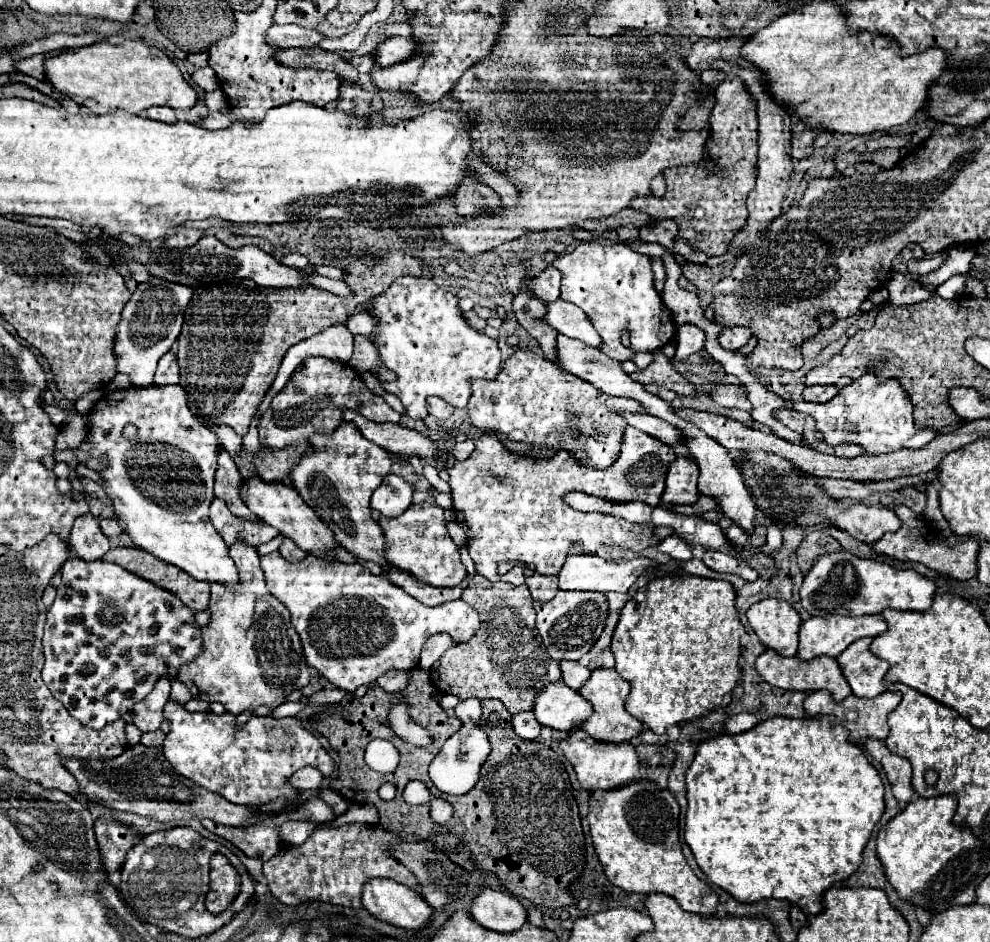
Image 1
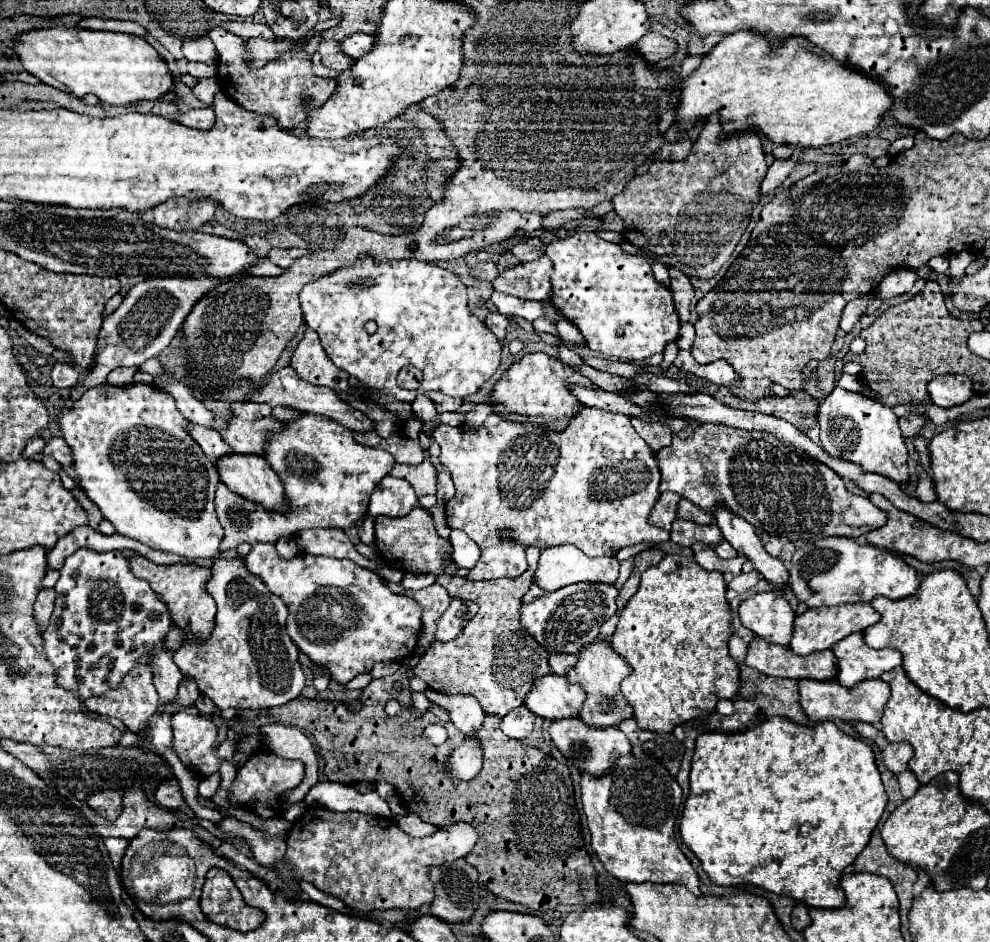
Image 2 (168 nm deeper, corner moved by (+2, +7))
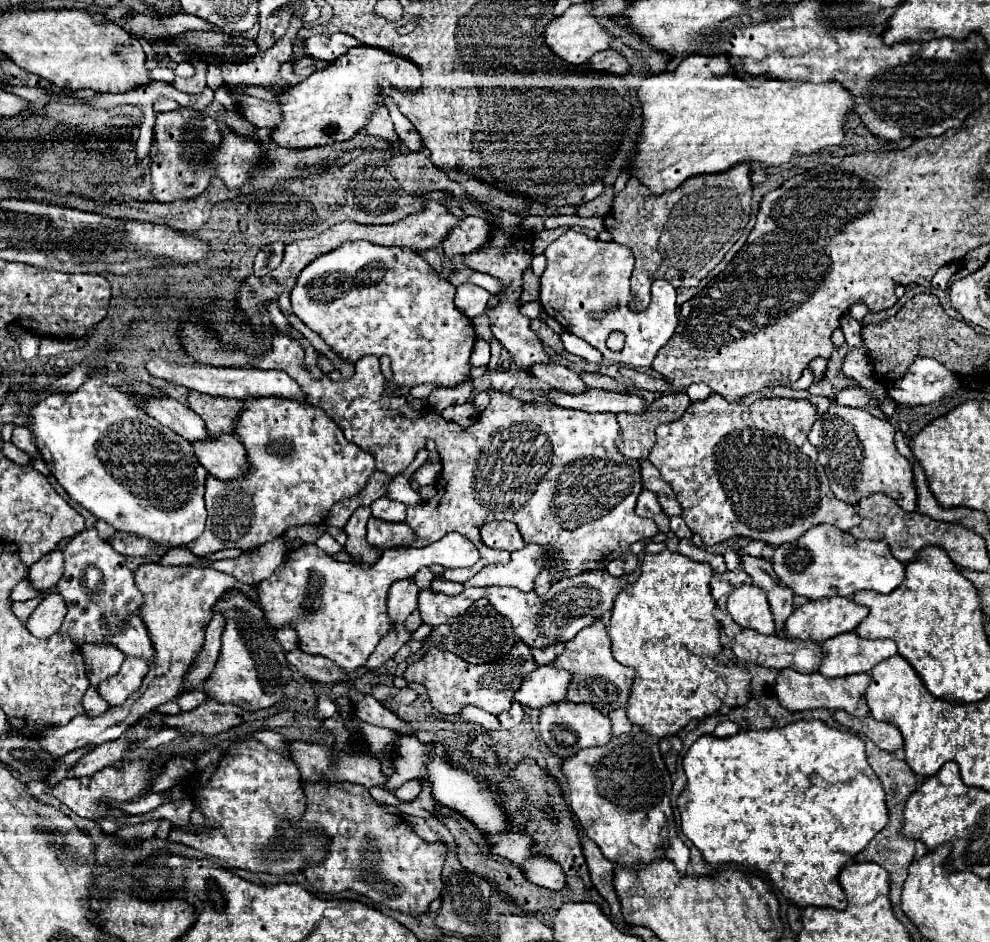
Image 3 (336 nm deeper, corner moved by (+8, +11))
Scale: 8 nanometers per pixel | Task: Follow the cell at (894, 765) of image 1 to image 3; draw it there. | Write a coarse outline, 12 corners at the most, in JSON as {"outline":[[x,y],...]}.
{"outline":[[843,710],[835,722],[867,736],[881,750],[895,752],[903,736],[895,724],[873,716],[855,718]]}

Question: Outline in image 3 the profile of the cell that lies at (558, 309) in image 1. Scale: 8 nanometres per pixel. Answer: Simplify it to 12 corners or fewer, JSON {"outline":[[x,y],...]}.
{"outline":[[475,284],[457,286],[455,306],[467,318],[485,312],[491,294]]}

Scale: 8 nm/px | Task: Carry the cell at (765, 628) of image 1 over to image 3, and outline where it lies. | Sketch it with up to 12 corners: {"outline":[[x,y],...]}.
{"outline":[[753,584],[729,596],[727,610],[741,628],[775,634],[767,594]]}

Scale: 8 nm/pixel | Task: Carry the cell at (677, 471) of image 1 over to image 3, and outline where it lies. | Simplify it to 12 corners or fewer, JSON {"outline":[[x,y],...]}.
{"outline":[[711,394],[649,460],[713,546],[851,530],[809,400]]}

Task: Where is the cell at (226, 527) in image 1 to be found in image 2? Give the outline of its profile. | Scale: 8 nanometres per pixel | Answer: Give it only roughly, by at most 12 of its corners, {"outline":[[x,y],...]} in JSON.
{"outline":[[325,416],[271,434],[289,512],[217,486],[221,552],[305,528],[349,530],[389,474]]}

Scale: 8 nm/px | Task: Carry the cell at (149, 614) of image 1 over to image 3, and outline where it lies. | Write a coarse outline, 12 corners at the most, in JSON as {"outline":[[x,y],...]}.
{"outline":[[97,528],[63,548],[61,632],[107,644],[143,594]]}

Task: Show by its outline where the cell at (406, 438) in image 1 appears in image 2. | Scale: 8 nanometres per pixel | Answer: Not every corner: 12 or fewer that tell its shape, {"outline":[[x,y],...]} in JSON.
{"outline":[[291,366],[273,372],[247,400],[331,418],[353,432],[375,430],[329,388]]}

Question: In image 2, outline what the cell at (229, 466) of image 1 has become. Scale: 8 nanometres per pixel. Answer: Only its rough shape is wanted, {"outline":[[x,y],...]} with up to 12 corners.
{"outline":[[191,424],[189,434],[217,466],[233,450],[213,428]]}

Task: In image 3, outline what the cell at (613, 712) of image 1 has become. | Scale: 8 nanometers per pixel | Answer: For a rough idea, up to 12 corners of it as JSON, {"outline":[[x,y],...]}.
{"outline":[[601,620],[553,662],[571,674],[567,700],[603,714],[625,708],[633,668],[611,654]]}

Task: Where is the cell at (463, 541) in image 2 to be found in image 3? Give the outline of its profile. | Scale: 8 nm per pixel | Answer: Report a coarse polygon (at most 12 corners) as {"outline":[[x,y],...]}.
{"outline":[[458,532],[385,550],[373,566],[315,544],[289,552],[263,584],[273,628],[345,672],[391,628],[387,592],[423,566],[466,568]]}

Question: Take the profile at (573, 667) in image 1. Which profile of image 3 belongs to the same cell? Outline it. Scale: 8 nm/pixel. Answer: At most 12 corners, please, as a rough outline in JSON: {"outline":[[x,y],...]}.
{"outline":[[565,644],[531,650],[537,664],[553,664]]}

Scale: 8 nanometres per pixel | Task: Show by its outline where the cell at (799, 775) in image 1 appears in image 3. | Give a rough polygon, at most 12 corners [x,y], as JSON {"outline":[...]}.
{"outline":[[821,720],[701,736],[683,834],[845,910],[887,824],[863,740]]}

